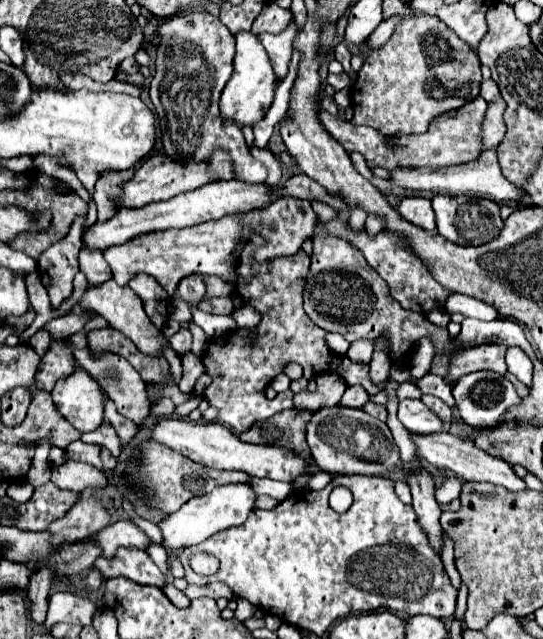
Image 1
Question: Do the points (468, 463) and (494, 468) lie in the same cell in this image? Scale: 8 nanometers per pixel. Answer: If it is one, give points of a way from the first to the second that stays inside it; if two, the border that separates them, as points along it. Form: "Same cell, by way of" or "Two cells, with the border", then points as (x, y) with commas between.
Same cell, by way of (480, 468)

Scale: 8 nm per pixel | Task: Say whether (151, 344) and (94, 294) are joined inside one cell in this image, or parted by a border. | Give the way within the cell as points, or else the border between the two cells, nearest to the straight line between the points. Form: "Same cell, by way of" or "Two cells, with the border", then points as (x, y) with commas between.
Same cell, by way of (129, 328)

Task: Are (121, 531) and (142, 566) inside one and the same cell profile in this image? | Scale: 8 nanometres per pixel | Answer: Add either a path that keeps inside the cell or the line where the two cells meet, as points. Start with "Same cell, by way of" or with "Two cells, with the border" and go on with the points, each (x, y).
Two cells, with the border (102, 556), (106, 557), (107, 559), (112, 559), (114, 556), (116, 556), (120, 548), (137, 548), (146, 551)

